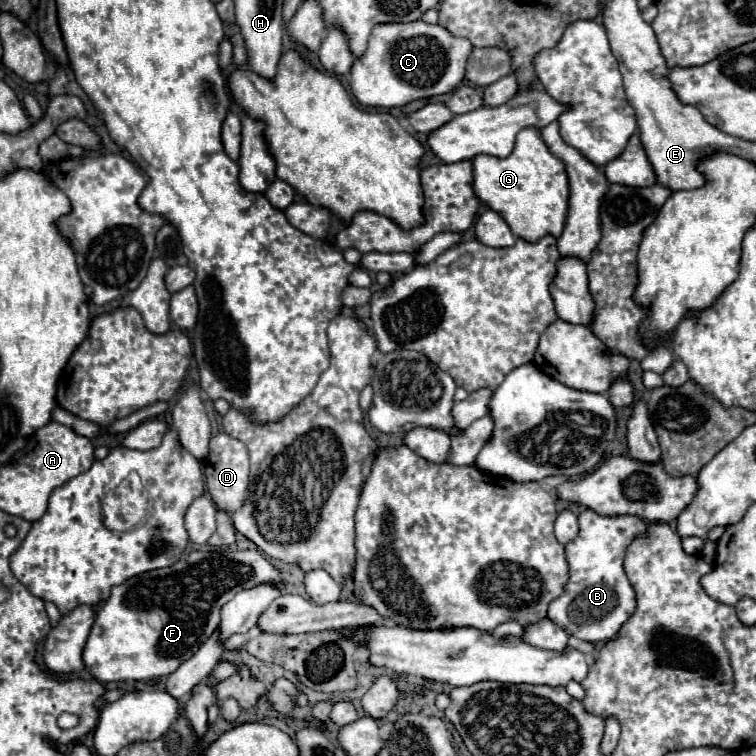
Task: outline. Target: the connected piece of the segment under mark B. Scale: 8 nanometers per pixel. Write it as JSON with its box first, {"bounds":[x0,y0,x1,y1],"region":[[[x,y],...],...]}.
{"bounds":[548,509,648,643],"region":[[[586,509],[578,517],[580,533],[566,545],[568,561],[568,583],[564,593],[554,599],[548,607],[548,619],[552,619],[560,629],[578,639],[598,643],[616,637],[620,627],[630,619],[636,609],[636,593],[626,579],[622,561],[628,545],[646,535],[648,525],[632,515],[626,517],[602,517],[592,509]]]}

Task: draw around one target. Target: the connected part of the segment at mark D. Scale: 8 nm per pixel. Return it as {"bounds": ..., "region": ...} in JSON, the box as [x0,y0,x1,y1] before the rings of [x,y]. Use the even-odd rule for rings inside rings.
{"bounds":[204,433,248,513],"region":[[[218,433],[216,437],[210,439],[210,455],[208,461],[204,463],[204,473],[206,473],[206,489],[210,491],[212,501],[216,503],[218,509],[232,513],[244,503],[244,495],[248,489],[248,449],[242,441],[230,437],[228,433]]]}

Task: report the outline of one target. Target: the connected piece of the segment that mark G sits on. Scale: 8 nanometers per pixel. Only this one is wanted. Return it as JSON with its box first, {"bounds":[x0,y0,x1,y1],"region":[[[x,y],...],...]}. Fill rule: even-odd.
{"bounds":[474,127,568,239],"region":[[[532,127],[516,135],[514,151],[500,159],[492,155],[476,155],[474,165],[474,193],[476,197],[508,223],[512,233],[520,239],[540,239],[540,235],[560,235],[568,211],[568,177],[564,163],[556,159],[540,133]]]}

